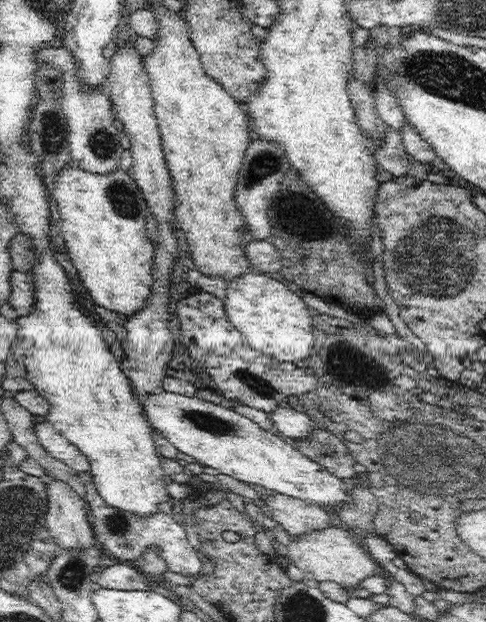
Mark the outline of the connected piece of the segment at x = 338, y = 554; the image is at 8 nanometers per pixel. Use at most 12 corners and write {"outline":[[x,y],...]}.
{"outline":[[337,522],[297,535],[290,563],[315,584],[357,589],[377,561]]}

